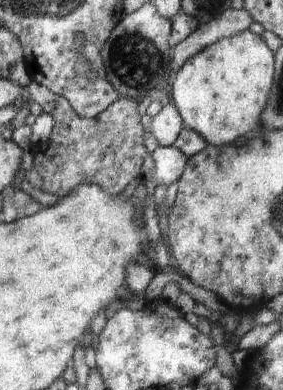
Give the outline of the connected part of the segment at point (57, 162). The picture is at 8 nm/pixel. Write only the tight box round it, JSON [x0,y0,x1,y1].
[25,81,149,198]

